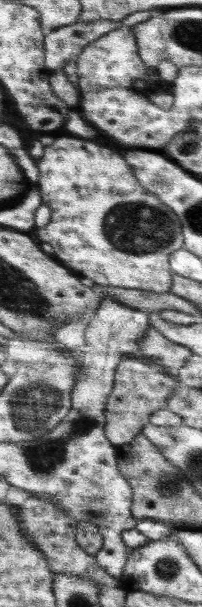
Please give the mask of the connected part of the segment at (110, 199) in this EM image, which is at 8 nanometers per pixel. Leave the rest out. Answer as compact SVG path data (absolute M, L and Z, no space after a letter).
M62 132L54 134L54 142L44 147L44 153L42 157L35 161L39 169L39 177L36 186L40 188L40 197L42 198L43 204L47 205L52 209L52 219L46 224L46 227L38 229L36 237L42 242L50 243L53 247L53 256L57 261L60 261L66 265L70 271L73 271L79 276L88 277L92 279L94 283L114 287L122 287L126 289L138 289L152 293L168 293L170 292L170 285L172 285L172 271L169 266L169 259L171 253L178 251L183 247L183 233L180 220L177 215L167 205L164 205L162 201L150 193L146 194L144 189L138 187L139 183L134 179L132 175L132 169L126 165L126 161L122 161L122 157L118 153L114 153L114 149L110 146L96 141L87 140L84 138L78 138L76 136L67 135Z

